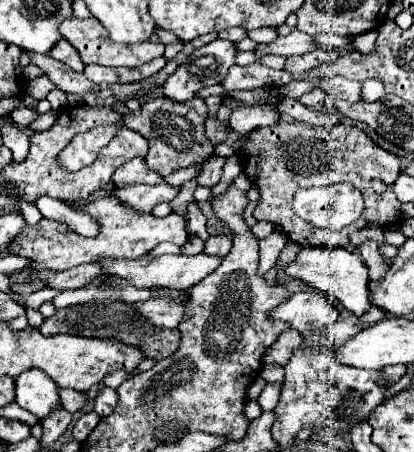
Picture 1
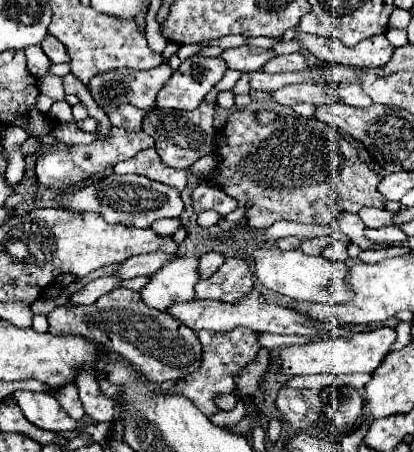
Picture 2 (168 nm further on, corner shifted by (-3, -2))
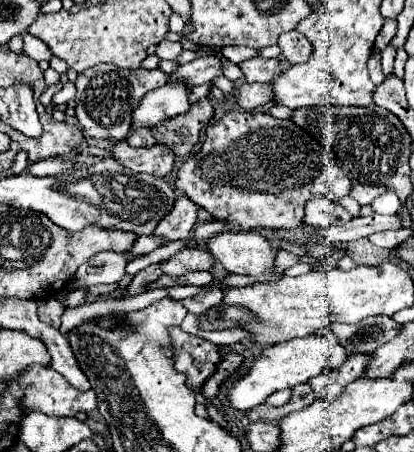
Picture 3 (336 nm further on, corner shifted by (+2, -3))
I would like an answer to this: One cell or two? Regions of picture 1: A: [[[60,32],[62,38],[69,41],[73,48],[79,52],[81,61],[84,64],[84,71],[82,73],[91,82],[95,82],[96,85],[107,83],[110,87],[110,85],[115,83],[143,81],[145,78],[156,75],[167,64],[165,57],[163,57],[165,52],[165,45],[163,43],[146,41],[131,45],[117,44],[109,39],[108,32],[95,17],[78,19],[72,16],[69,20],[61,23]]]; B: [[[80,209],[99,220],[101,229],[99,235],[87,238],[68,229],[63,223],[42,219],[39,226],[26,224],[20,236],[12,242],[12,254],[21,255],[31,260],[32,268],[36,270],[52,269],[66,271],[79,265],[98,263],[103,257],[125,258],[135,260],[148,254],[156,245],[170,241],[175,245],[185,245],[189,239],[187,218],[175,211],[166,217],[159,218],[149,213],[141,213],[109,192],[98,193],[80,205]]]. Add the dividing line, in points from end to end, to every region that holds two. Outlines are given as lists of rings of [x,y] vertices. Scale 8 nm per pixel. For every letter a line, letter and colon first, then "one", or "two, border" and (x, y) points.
A: two, border (162, 56), (156, 56), (138, 66), (108, 66), (93, 63), (84, 66)
B: one

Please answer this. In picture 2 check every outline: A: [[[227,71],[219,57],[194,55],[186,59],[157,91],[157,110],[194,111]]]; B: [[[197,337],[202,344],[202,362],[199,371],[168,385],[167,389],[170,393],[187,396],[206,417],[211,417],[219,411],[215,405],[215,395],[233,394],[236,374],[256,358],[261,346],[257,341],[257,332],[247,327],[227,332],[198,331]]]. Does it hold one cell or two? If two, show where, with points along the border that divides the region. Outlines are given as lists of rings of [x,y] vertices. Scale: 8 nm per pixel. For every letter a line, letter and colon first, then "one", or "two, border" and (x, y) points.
A: one
B: one

